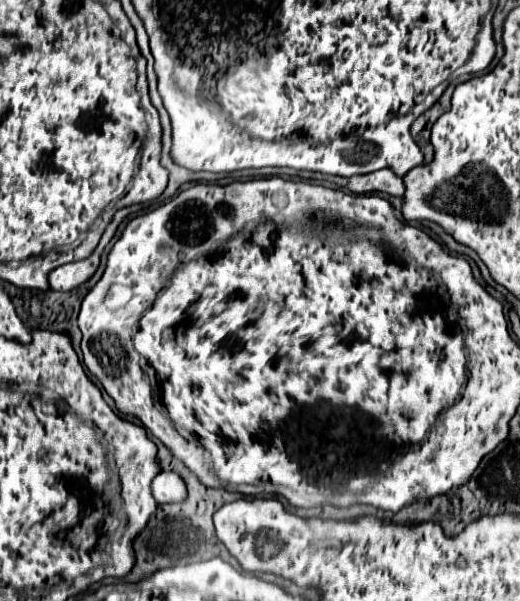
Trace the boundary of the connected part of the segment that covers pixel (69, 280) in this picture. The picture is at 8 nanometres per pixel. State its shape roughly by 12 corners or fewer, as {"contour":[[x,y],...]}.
{"contour":[[103,236],[95,252],[49,274],[53,290],[73,290],[89,280],[111,236]]}

